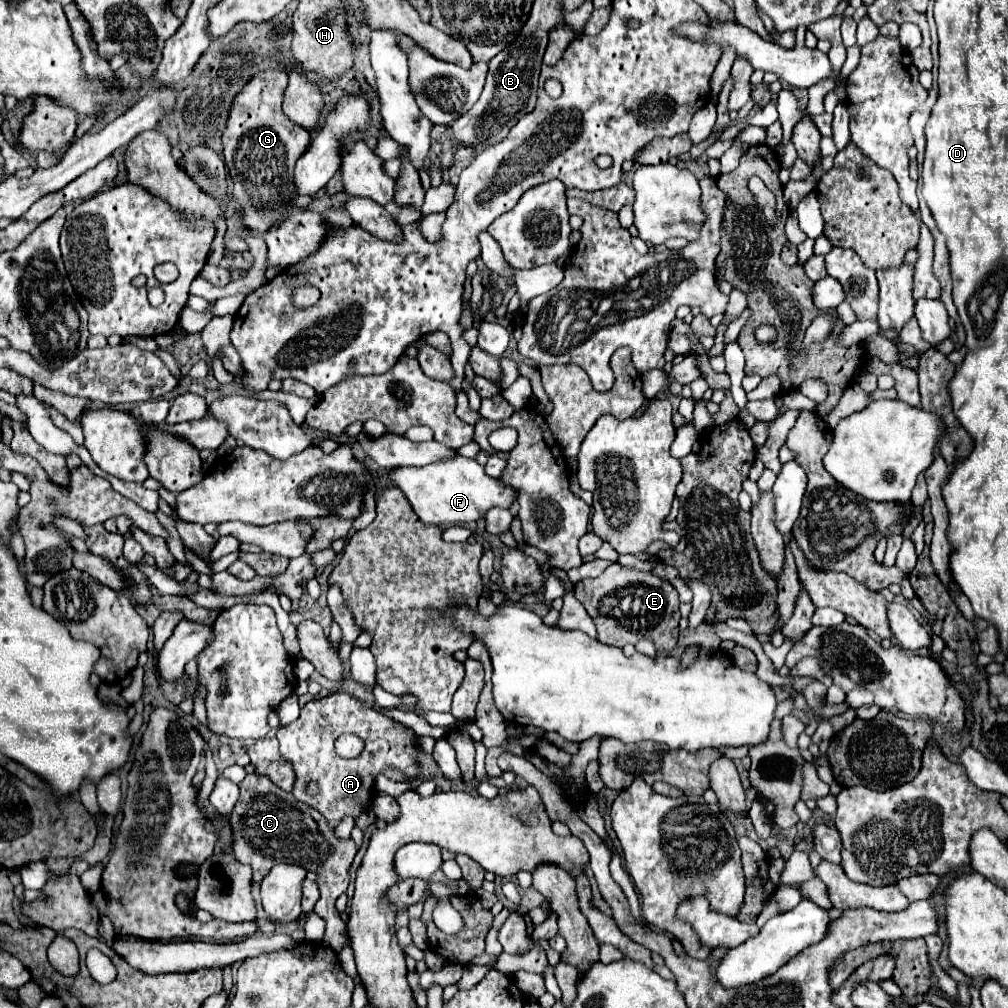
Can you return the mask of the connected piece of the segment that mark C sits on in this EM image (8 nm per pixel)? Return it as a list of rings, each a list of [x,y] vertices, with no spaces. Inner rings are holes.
[[[258,773],[246,775],[246,779],[240,783],[240,797],[228,817],[228,823],[232,831],[232,855],[240,863],[252,867],[254,885],[260,883],[262,877],[266,877],[278,863],[302,865],[306,871],[316,871],[320,899],[314,911],[326,921],[322,943],[336,953],[350,945],[346,923],[340,919],[334,901],[348,889],[348,869],[356,855],[354,841],[336,841],[334,831],[328,829],[328,823],[320,813],[308,809],[308,805],[300,805],[300,801],[294,801],[290,791],[276,787],[268,777]]]

